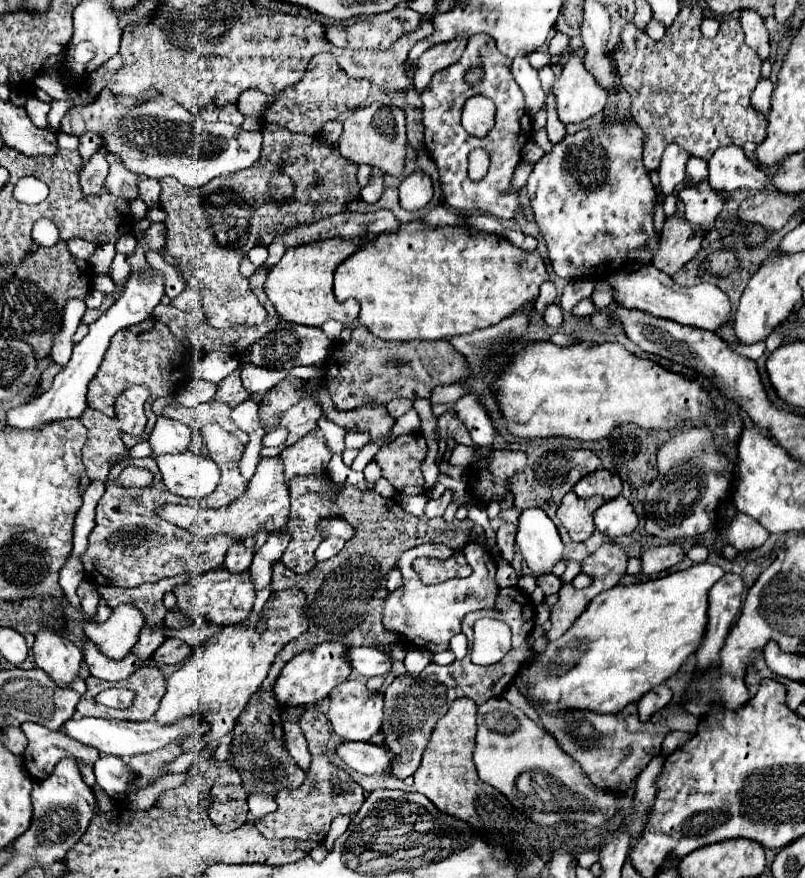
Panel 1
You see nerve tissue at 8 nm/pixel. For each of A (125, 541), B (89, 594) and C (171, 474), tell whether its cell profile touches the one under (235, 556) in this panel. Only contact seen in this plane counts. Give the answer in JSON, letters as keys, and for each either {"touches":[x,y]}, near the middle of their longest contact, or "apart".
{"A":{"touches":[227,551]},"B":"apart","C":"apart"}

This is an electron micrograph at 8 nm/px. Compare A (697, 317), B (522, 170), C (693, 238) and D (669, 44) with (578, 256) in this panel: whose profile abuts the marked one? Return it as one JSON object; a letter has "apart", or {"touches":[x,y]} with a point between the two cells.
{"A":{"touches":[615,271]},"B":{"touches":[529,176]},"C":{"touches":[660,244]},"D":{"touches":[643,143]}}

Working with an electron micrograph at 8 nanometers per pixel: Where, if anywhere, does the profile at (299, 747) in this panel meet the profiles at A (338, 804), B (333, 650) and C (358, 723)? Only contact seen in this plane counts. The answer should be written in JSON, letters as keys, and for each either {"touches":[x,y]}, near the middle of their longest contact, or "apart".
{"A":{"touches":[305,740]},"B":{"touches":[292,706]},"C":"apart"}

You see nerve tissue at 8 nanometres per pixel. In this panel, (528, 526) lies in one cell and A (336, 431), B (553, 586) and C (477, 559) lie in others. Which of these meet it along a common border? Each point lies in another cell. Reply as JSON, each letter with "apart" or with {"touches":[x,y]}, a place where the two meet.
{"A":"apart","B":{"touches":[544,574]},"C":"apart"}

